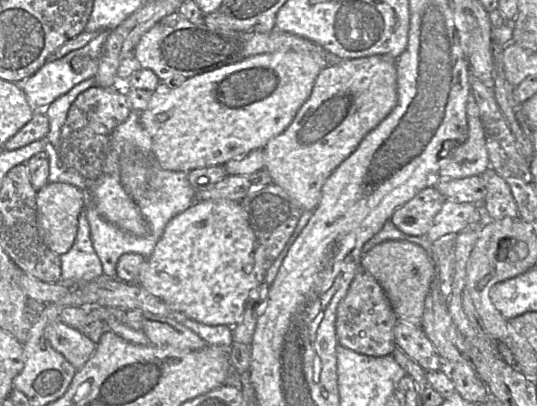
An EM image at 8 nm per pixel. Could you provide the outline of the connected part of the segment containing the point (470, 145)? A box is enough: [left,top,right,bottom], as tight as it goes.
[438,94,490,179]

